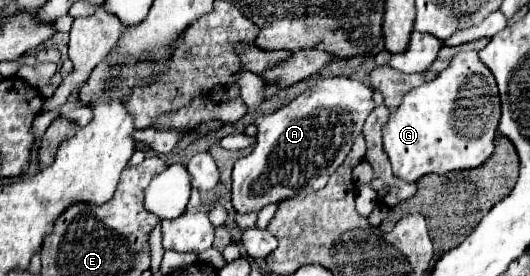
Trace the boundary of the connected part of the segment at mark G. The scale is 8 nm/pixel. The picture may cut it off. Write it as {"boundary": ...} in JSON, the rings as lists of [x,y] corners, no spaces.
{"boundary":[[[458,51],[452,63],[432,81],[422,83],[404,95],[402,105],[390,113],[388,125],[382,129],[384,151],[390,157],[394,175],[404,181],[418,181],[428,173],[444,175],[454,169],[480,167],[494,153],[494,139],[498,137],[500,123],[500,97],[494,75],[478,59],[478,51]]]}

